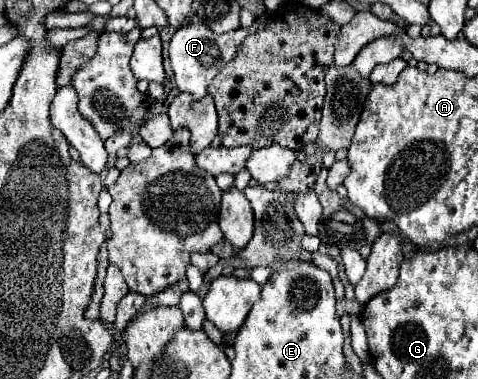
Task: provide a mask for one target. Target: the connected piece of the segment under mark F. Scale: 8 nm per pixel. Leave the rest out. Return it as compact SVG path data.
M191 23L185 27L179 27L177 33L171 39L171 47L169 47L169 59L171 59L171 67L173 67L173 75L175 75L175 83L179 87L181 93L191 93L197 101L205 97L209 83L213 81L213 77L221 71L223 65L227 65L239 45L243 43L243 39L249 35L247 29L235 29L231 33L211 33L205 25L201 23Z

